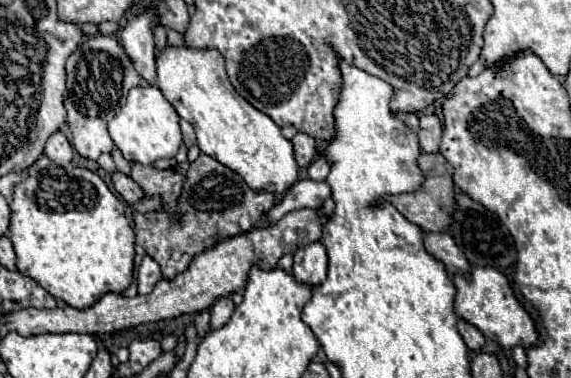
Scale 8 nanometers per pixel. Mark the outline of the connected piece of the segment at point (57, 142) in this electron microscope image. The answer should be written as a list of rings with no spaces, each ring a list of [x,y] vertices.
[[[55,132],[49,140],[47,140],[47,146],[45,146],[45,156],[51,158],[55,164],[59,166],[65,166],[71,162],[73,158],[73,148],[69,144],[69,140],[63,136],[63,132]]]

